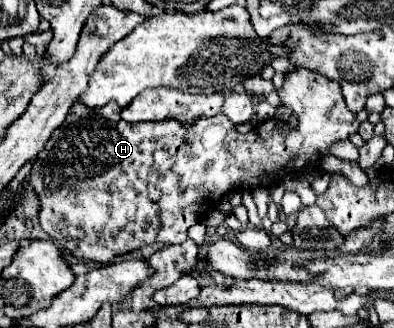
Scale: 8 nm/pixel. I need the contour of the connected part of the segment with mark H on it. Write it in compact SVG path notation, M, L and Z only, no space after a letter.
M296 68L284 74L284 84L276 92L282 105L298 116L296 128L284 120L270 118L256 124L248 134L240 134L224 114L198 118L190 126L182 126L182 122L176 120L130 124L120 118L120 106L116 106L116 102L108 102L102 108L88 108L76 102L38 154L28 178L28 184L40 200L38 218L42 230L78 260L102 264L138 250L144 244L180 244L186 240L188 228L200 220L200 214L212 210L230 190L276 186L290 170L322 166L322 160L330 156L328 150L336 142L348 140L358 132L360 120L344 104L338 82L332 82L314 70Z

